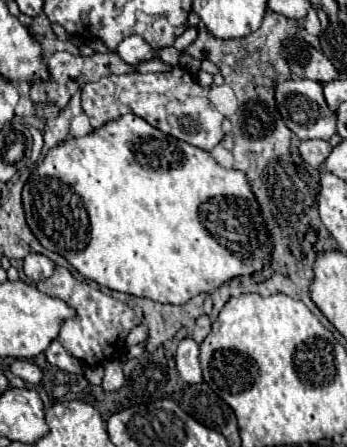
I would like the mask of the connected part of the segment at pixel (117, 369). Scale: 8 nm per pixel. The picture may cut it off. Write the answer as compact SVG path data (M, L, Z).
M106 361L104 365L104 379L102 379L102 387L106 391L118 391L124 385L124 371L122 371L122 363L116 361Z

